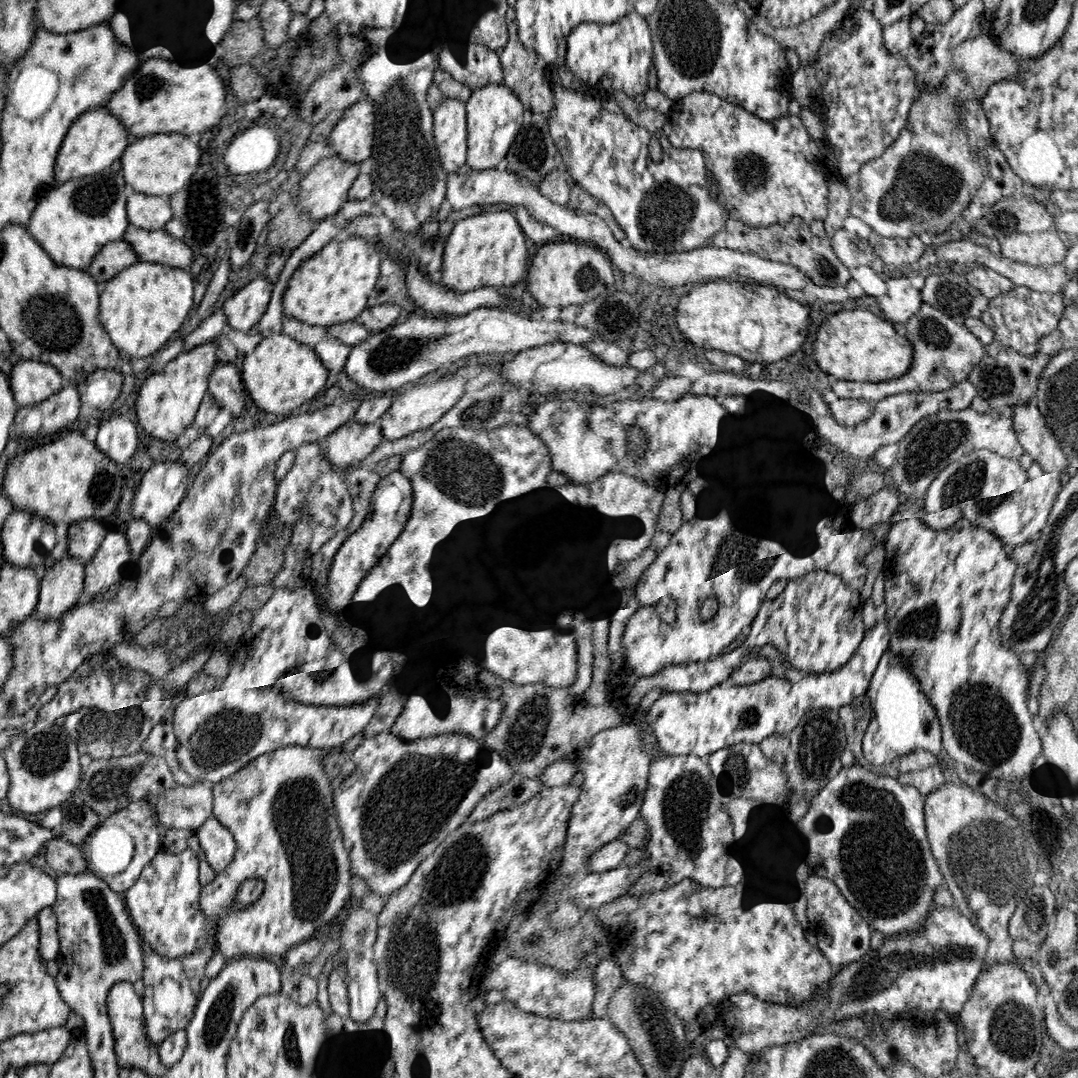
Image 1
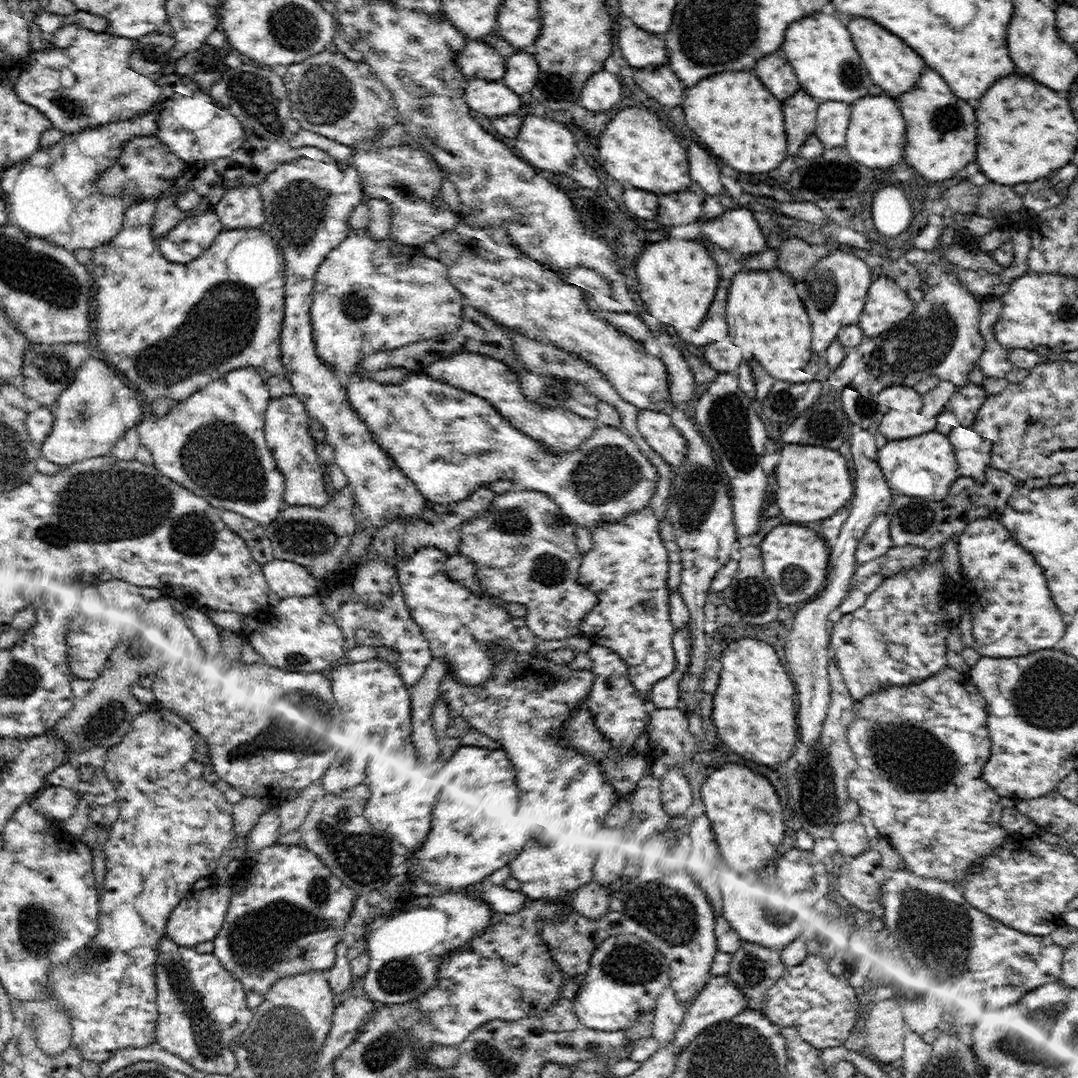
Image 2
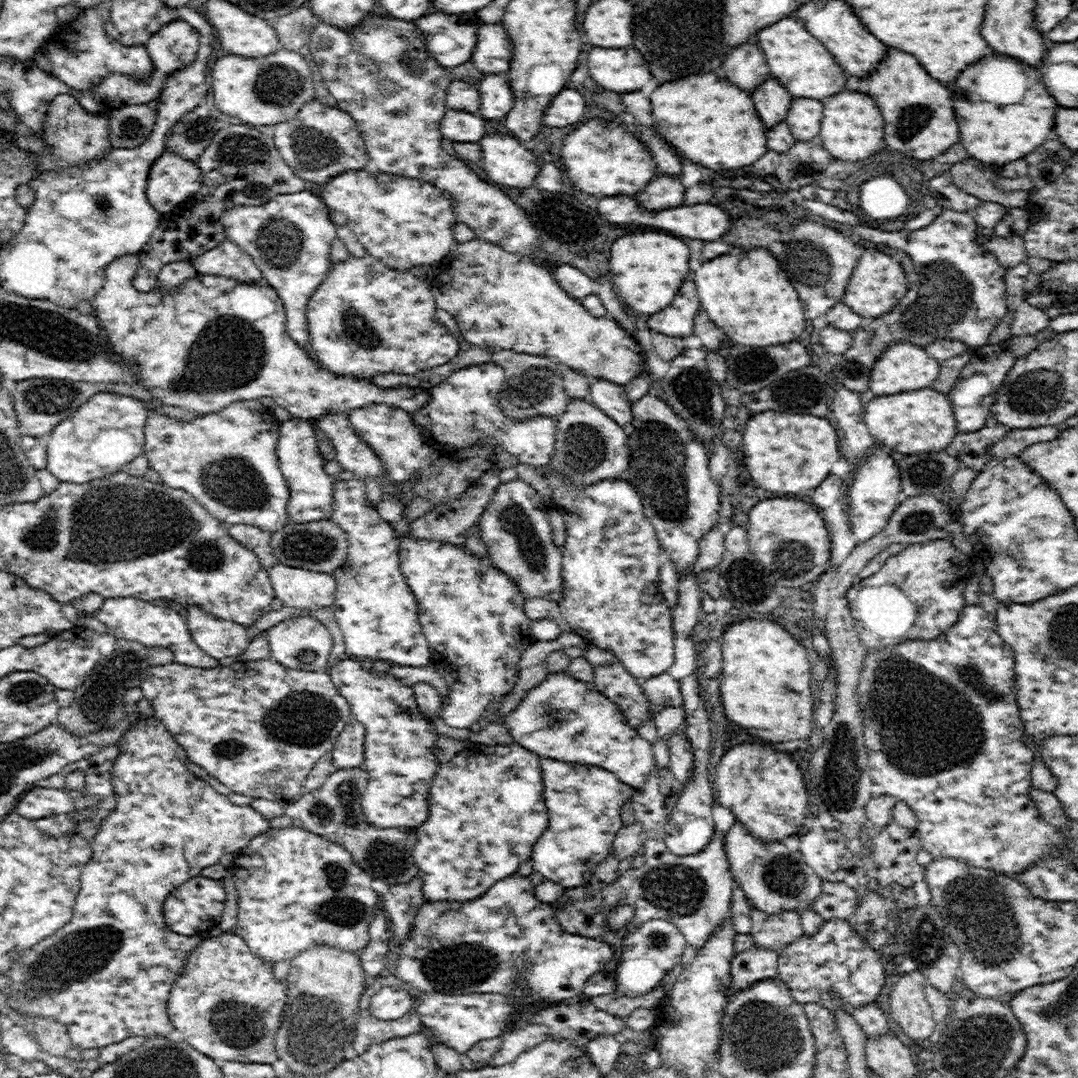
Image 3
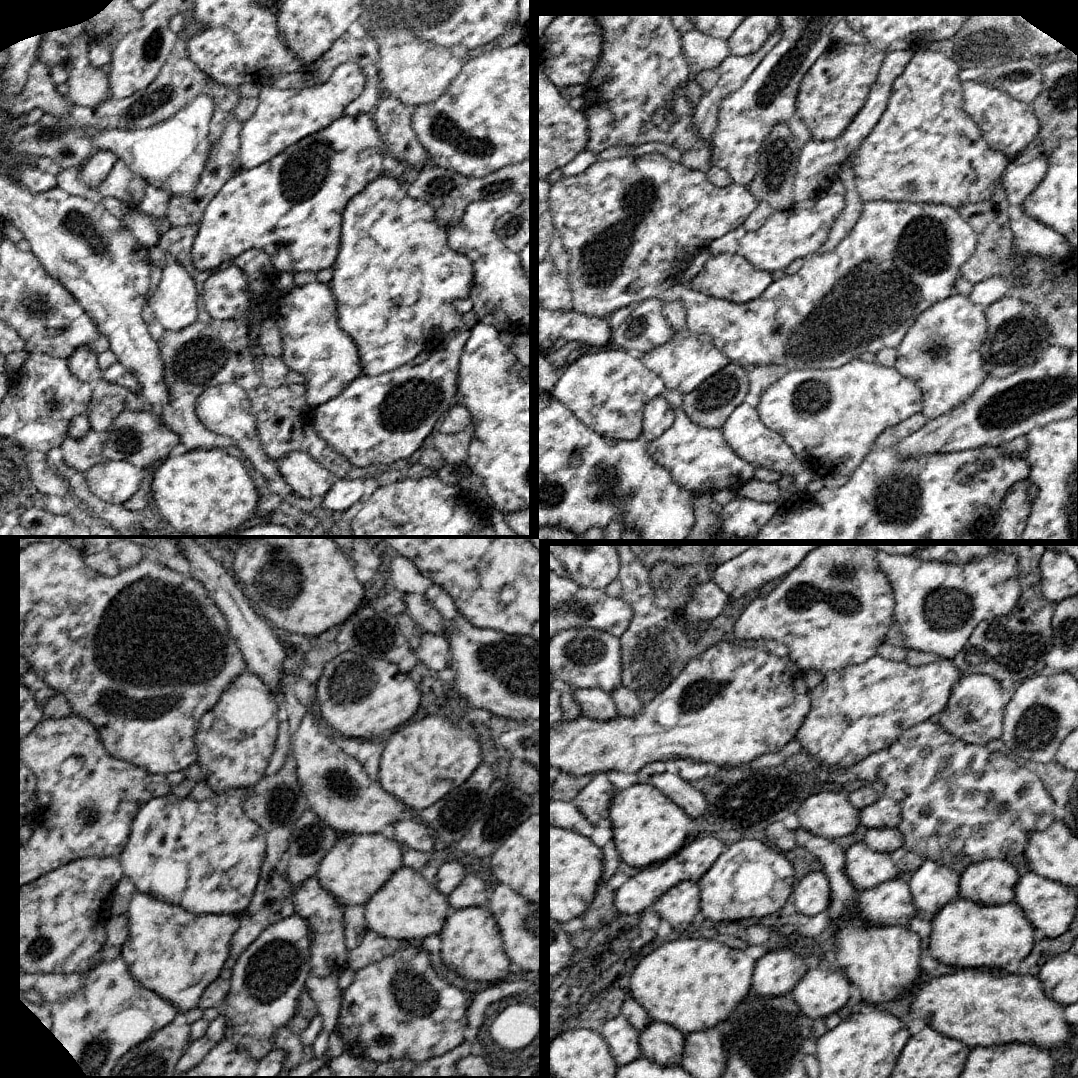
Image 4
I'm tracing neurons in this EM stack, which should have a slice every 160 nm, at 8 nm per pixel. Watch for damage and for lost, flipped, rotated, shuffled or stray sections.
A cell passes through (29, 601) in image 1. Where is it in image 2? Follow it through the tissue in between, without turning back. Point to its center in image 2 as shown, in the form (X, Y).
(474, 11)

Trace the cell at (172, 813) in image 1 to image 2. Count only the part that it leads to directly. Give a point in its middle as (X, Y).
(242, 207)

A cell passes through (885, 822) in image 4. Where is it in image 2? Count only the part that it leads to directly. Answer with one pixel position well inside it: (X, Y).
(492, 99)

